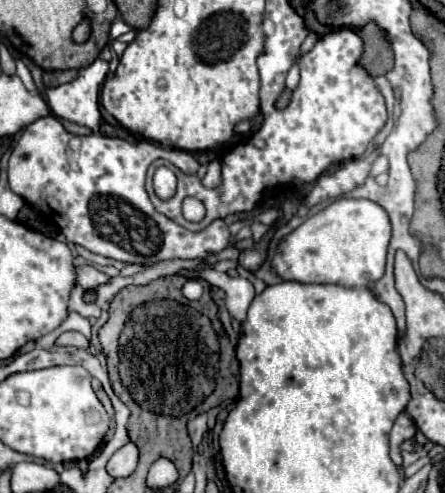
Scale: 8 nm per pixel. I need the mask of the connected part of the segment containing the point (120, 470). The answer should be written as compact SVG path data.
M129 441L125 447L121 447L109 461L107 465L107 471L111 477L129 477L135 467L137 467L137 455L139 455L139 449L133 441Z

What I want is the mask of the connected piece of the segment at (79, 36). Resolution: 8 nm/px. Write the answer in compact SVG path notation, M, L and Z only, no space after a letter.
M85 18L73 31L72 38L76 43L83 43L89 38L91 27L88 18Z

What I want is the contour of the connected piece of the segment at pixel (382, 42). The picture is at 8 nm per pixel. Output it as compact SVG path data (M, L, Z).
M369 23L369 27L363 27L359 31L359 35L365 43L365 53L363 53L361 63L369 71L369 75L377 77L377 75L389 73L393 69L393 51L385 35L381 35L381 29Z

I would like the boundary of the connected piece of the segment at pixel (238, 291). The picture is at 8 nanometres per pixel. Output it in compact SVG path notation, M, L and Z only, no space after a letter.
M185 269L185 271L181 271L181 273L183 273L183 275L191 275L191 277L201 277L201 279L205 279L209 285L223 289L223 291L227 293L227 297L225 297L225 307L229 309L229 315L231 315L235 321L239 321L239 323L245 321L247 309L249 309L249 305L253 303L253 297L255 297L255 289L253 289L253 285L251 285L247 279L243 279L243 277L233 279L233 277L229 277L227 273L219 273L219 271L215 271L215 269L205 269L203 273L193 273L193 271L187 271L187 269Z

